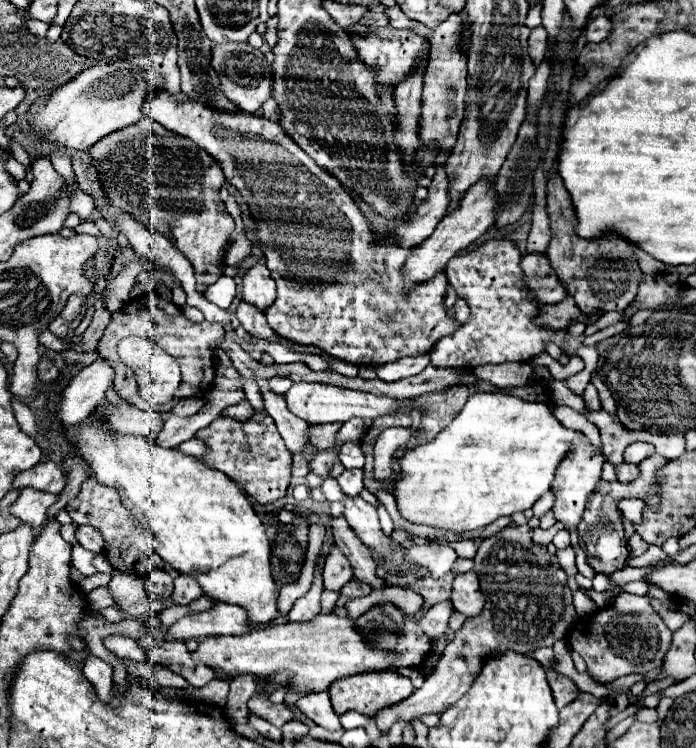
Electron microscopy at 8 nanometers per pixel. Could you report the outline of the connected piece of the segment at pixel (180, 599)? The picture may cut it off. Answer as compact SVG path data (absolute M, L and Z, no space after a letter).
M178 574L174 580L174 594L172 596L178 604L188 604L194 598L202 596L200 584L196 584L196 576L180 576Z

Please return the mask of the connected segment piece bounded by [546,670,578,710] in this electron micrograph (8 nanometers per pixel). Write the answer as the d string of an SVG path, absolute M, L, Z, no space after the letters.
M548 670L546 676L548 676L548 682L550 682L550 688L552 688L554 702L556 702L558 710L564 708L566 704L570 704L578 696L578 686L568 676L562 676L554 670Z

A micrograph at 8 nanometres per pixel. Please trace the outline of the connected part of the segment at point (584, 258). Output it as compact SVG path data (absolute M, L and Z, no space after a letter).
M554 162L554 166L548 170L548 216L552 240L546 254L560 280L566 284L568 294L574 296L578 308L584 314L592 314L594 310L624 310L636 298L640 280L644 278L644 272L640 270L640 264L634 256L638 246L624 238L606 236L606 240L600 240L596 248L590 240L576 234L578 218L572 198L558 174L558 162Z

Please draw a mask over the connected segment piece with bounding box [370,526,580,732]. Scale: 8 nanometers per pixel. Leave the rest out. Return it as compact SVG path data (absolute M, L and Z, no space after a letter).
M528 526L504 528L496 536L486 538L484 544L480 544L474 560L476 560L474 570L478 574L480 588L486 600L484 610L476 618L470 618L464 622L464 626L456 632L456 638L446 646L436 668L426 676L420 690L416 690L412 696L408 696L400 704L392 704L392 708L384 708L384 712L376 712L376 716L370 716L382 732L388 732L394 722L412 722L414 718L420 718L424 714L442 714L444 710L448 710L456 700L460 700L468 692L472 680L480 672L482 660L488 654L514 650L514 652L530 656L530 652L534 652L536 648L552 646L556 640L566 638L568 632L576 628L576 620L580 616L576 614L572 604L572 590L568 586L566 572L558 564L556 556L548 554L546 546L532 542L532 530Z

